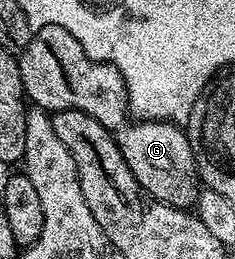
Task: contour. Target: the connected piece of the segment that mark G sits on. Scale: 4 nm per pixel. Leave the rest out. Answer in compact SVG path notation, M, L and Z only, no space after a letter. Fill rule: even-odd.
M59 26L37 27L17 59L22 88L37 109L47 112L79 110L100 120L118 141L120 152L144 193L179 208L190 208L197 203L200 179L191 139L189 142L182 131L185 129L173 122L131 120L126 85L115 66L92 61L80 40Z

